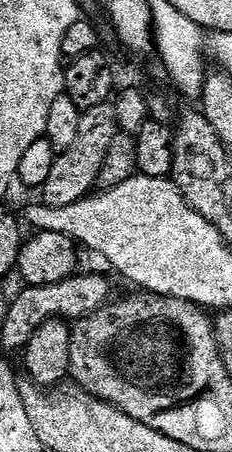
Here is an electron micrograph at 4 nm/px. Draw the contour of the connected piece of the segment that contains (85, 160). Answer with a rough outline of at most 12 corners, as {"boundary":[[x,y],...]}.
{"boundary":[[111,101],[83,111],[57,153],[43,205],[66,208],[97,189],[117,133]]}

